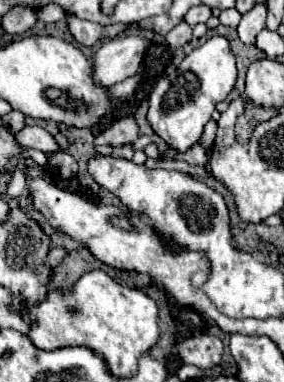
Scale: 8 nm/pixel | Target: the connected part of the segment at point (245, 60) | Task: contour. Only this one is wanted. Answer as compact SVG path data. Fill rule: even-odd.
M219 25L215 29L207 29L205 37L211 37L211 35L223 35L229 41L229 45L231 45L231 49L236 57L236 66L239 69L239 81L237 81L235 89L229 93L229 97L227 97L227 101L233 101L233 99L241 97L243 87L245 87L245 71L247 71L247 67L251 63L255 63L257 59L261 59L261 51L255 45L241 43L237 31L231 29L231 27L225 27L225 25Z

